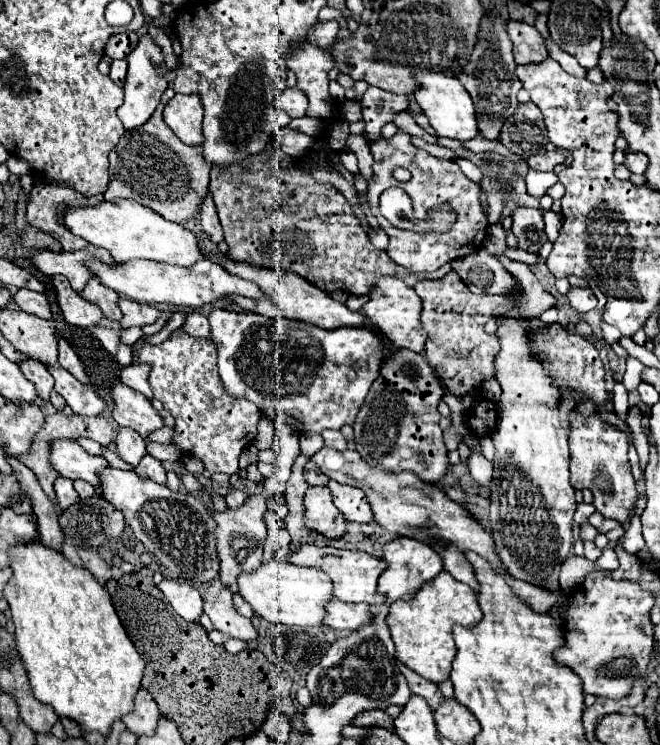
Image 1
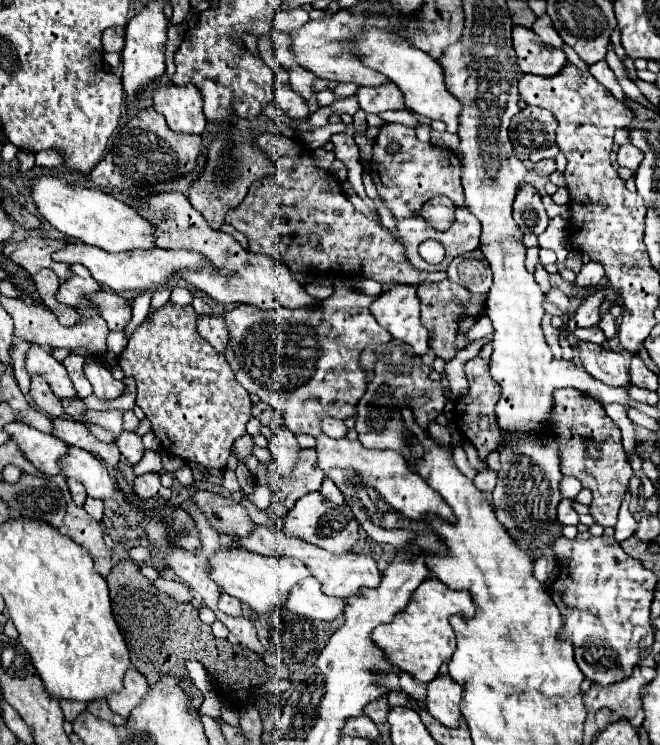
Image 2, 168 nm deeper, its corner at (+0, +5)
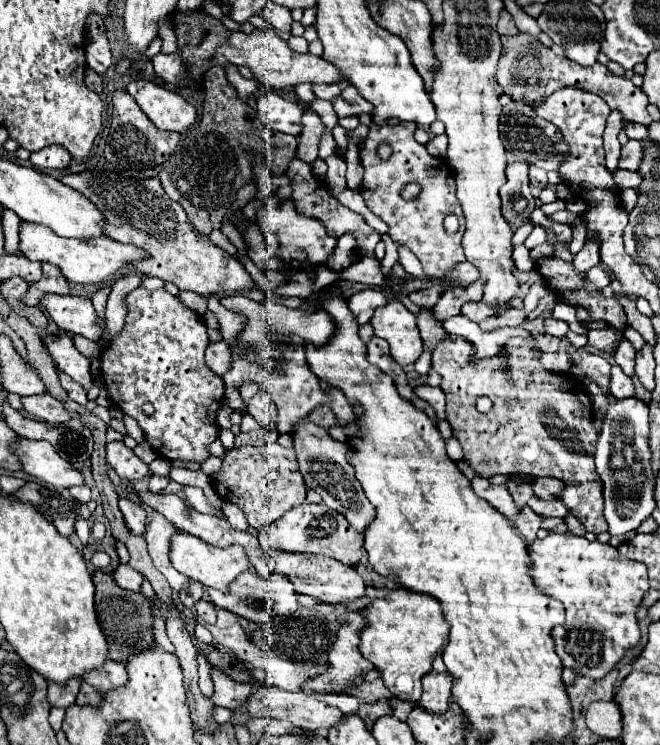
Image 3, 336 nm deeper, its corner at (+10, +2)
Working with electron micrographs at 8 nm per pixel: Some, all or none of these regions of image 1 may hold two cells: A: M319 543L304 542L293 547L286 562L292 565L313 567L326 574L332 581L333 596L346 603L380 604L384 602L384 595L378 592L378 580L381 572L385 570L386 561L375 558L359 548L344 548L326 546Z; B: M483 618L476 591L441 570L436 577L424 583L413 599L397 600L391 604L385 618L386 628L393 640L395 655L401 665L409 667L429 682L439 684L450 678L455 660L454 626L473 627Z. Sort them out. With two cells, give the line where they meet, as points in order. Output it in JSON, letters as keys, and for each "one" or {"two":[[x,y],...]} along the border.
{"A":"one","B":"one"}

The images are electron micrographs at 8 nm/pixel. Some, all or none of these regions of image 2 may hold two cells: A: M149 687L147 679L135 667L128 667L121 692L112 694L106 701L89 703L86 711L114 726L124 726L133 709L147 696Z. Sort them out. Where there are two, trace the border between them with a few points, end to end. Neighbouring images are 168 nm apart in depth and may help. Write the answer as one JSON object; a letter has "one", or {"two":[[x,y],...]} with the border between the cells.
{"A":{"two":[[106,700],[113,711],[126,719]]}}

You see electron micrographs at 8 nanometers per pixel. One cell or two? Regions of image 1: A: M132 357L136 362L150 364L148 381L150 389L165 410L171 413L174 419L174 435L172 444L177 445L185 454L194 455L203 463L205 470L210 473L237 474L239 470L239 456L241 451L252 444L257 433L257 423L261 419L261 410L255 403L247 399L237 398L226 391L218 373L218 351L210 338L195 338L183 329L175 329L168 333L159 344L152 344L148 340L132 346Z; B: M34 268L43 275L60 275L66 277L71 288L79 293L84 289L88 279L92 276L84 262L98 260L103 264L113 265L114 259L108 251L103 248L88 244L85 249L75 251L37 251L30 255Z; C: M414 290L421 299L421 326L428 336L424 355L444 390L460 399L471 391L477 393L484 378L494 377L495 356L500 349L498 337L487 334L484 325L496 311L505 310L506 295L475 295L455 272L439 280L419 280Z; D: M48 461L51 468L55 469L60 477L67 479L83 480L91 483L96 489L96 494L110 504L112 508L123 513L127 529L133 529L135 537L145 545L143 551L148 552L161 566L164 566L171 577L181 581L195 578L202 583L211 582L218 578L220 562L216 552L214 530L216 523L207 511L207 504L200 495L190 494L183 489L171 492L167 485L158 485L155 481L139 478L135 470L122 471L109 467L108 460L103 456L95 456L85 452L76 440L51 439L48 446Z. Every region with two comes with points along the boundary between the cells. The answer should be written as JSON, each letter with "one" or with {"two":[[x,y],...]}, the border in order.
{"A":"one","B":"one","C":"one","D":{"two":[[108,467],[100,468],[95,472],[98,477],[100,493]]}}

